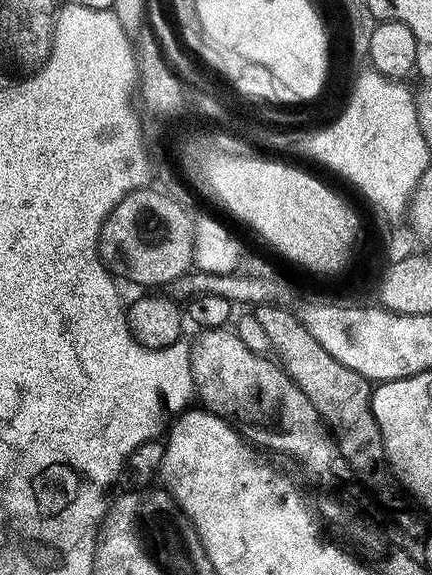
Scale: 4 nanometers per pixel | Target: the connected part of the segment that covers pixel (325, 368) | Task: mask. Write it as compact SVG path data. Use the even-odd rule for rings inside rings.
M281 304L258 305L255 310L263 333L266 334L269 341L269 350L275 355L276 361L294 384L311 400L311 404L315 406L319 416L329 427L330 433L336 438L342 455L350 463L356 464L356 462L363 461L364 458L373 462L377 457L382 457L385 441L381 438L381 428L373 415L373 391L369 379L364 378L359 372L347 368L347 364L339 364L339 360L335 360L335 356L331 356L327 352L327 348L323 348L323 344L319 344L319 340L315 340L315 336L311 336L311 332L307 332L300 317L294 311L292 314L291 311L284 310L282 306Z

